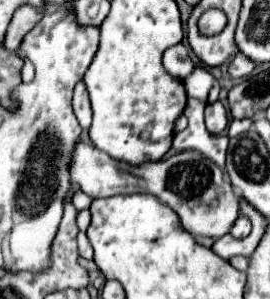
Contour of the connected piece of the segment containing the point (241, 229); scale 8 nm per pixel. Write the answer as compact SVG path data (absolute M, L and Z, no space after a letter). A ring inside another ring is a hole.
M239 216L237 222L235 222L233 228L231 228L231 234L233 234L235 238L245 238L249 232L251 232L251 224L249 224L249 220L247 220L245 216Z

